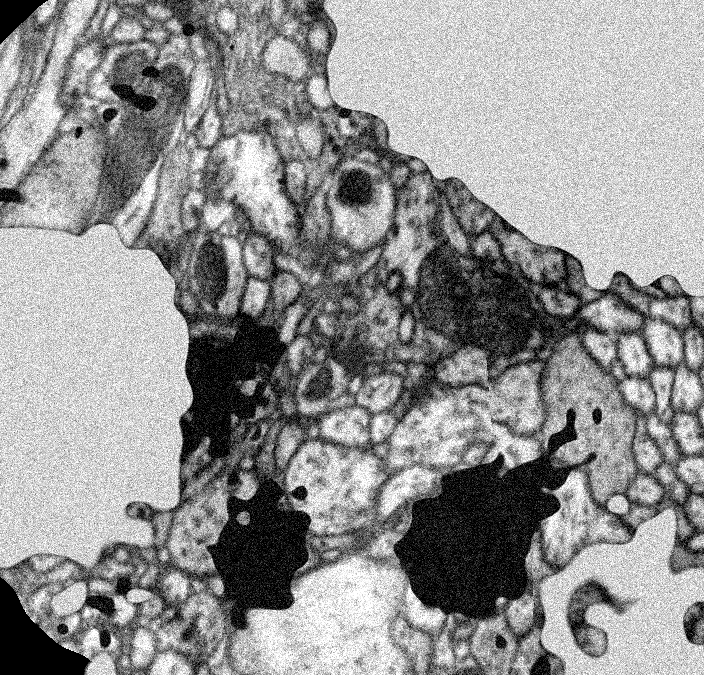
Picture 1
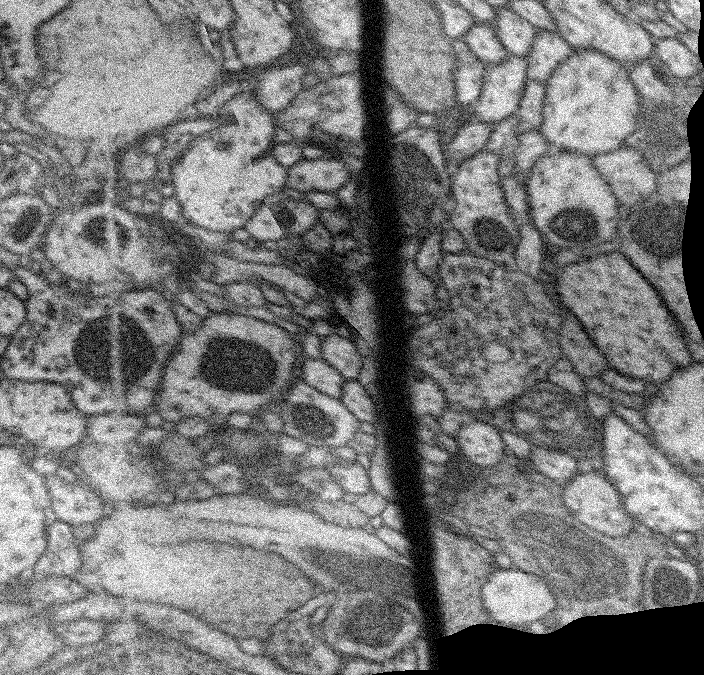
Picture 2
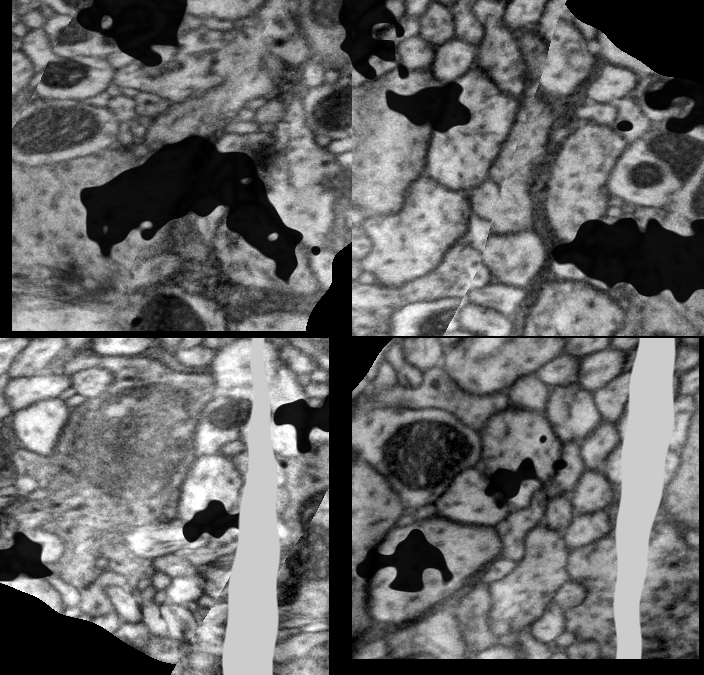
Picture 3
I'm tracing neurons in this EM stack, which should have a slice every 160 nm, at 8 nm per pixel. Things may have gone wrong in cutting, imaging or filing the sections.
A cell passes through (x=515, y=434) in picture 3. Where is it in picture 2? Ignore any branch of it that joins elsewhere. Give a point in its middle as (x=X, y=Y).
(x=592, y=109)

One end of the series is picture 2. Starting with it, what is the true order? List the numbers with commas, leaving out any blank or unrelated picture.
2, 1, 3

